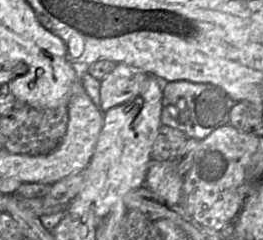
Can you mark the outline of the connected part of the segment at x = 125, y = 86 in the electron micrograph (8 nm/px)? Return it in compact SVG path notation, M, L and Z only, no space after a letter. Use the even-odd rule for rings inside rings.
M117 63L115 68L100 80L101 111L128 102L137 97L149 74L142 70Z

